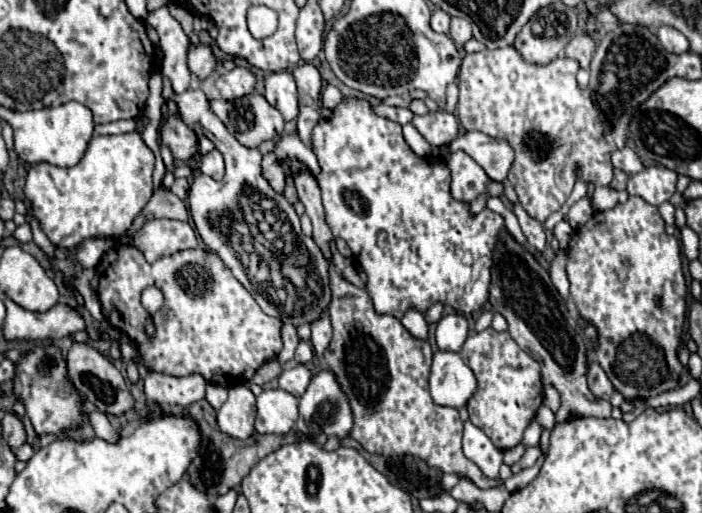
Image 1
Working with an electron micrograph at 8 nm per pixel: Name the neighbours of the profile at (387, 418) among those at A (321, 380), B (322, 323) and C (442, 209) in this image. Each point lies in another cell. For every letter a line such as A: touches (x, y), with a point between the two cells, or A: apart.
A: touches (344, 395)
B: touches (331, 334)
C: touches (323, 206)

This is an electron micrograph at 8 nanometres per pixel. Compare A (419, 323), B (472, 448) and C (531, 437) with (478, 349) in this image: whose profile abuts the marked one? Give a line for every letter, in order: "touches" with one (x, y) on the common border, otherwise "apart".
A: apart
B: touches (486, 435)
C: touches (525, 429)

